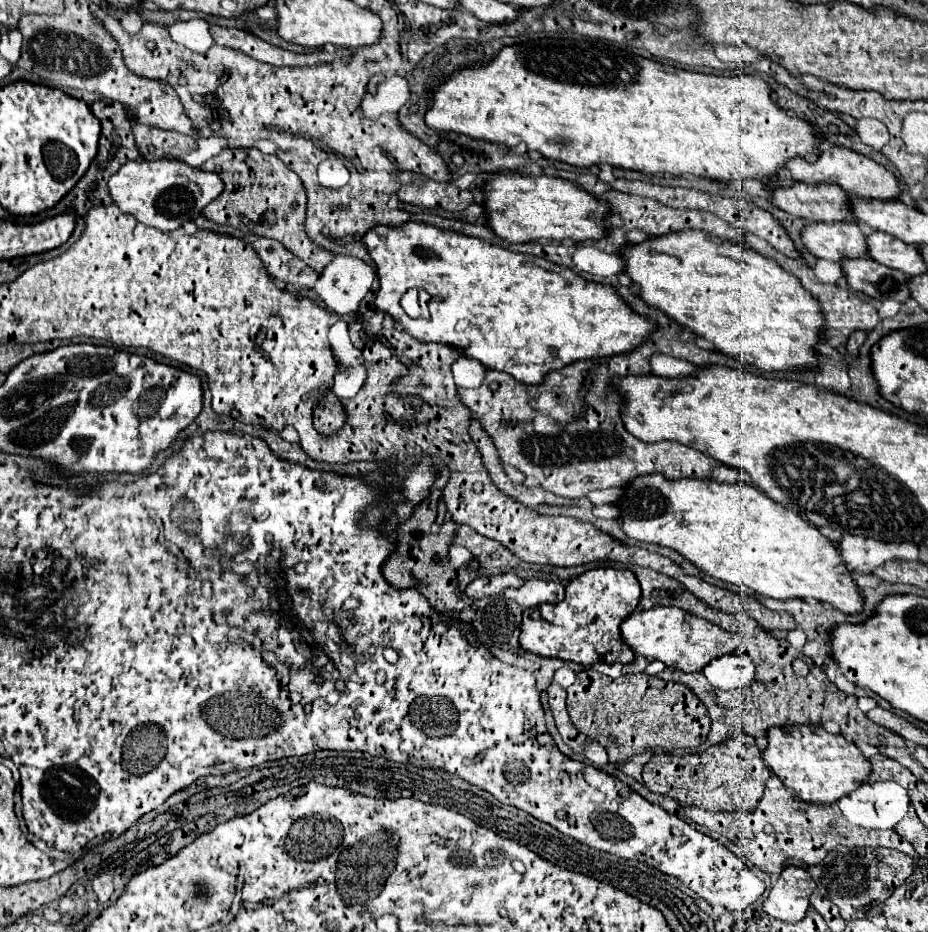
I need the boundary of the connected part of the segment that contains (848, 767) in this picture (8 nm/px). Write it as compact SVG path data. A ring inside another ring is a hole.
M789 724L771 728L767 740L769 744L763 752L765 764L787 788L809 804L833 804L865 784L871 774L871 762L859 752L859 748L841 734L825 732L823 726Z

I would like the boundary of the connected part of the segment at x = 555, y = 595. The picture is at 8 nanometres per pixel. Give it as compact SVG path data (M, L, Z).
M527 580L521 588L505 590L505 598L521 604L523 610L535 608L537 604L557 604L565 598L565 588L559 582Z

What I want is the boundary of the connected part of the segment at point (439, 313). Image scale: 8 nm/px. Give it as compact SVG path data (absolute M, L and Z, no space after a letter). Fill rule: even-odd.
M405 222L401 226L371 228L361 242L375 262L381 282L375 298L375 306L381 312L393 316L395 322L401 322L403 330L419 342L437 342L465 350L465 356L479 360L485 368L507 372L523 384L541 384L547 372L559 370L575 360L629 352L655 328L645 316L635 314L611 286L587 282L573 270L557 266L541 256L515 254L459 232L439 230L423 222ZM409 288L423 288L431 296L443 299L430 303L429 320L411 318L401 308L399 300Z

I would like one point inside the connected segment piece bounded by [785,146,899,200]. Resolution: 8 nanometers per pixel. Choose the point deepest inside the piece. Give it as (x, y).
(856, 174)

